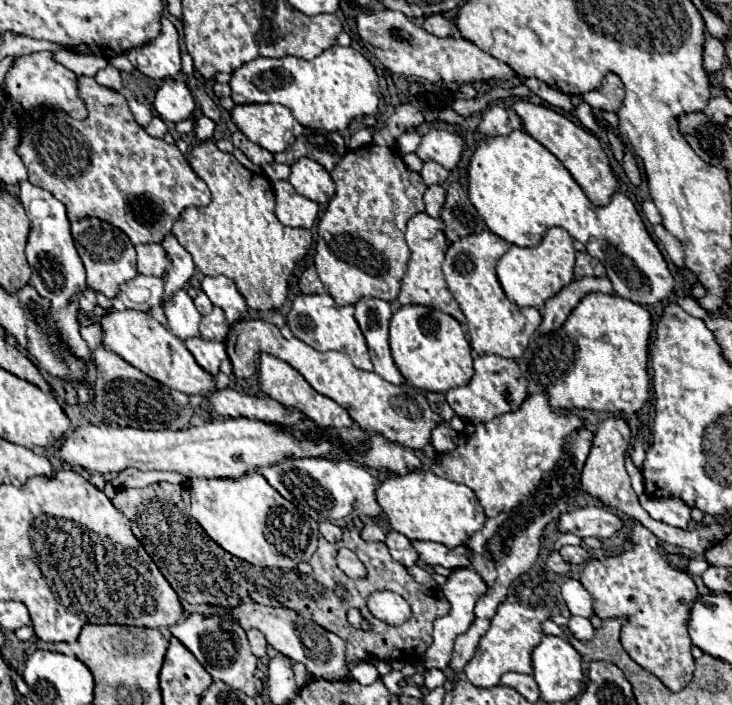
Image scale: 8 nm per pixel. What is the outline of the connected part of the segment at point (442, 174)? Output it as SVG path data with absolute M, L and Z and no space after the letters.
M424 162L424 168L420 170L422 178L424 178L424 184L426 186L432 186L432 184L442 184L446 178L448 178L448 170L442 168L438 162Z

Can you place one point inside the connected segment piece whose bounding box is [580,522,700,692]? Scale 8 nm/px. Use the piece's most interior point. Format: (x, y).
(640, 584)

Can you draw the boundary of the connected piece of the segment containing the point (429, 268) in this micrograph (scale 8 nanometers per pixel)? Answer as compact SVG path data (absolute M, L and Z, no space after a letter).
M426 212L416 214L408 222L406 242L408 242L408 248L412 252L412 258L408 262L406 276L402 280L402 290L400 290L398 302L400 304L430 306L430 308L436 308L436 310L442 310L442 312L454 316L460 324L464 324L466 318L464 318L458 302L450 294L450 290L448 290L448 286L444 282L444 274L442 274L442 262L444 262L444 254L446 254L446 248L448 248L448 242L446 242L446 236L444 236L442 218L432 218Z

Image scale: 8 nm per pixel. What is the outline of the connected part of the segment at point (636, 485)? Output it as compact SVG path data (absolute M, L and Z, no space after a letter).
M630 450L625 455L625 467L630 476L631 485L638 496L644 493L644 479L642 473L637 469L630 456Z

